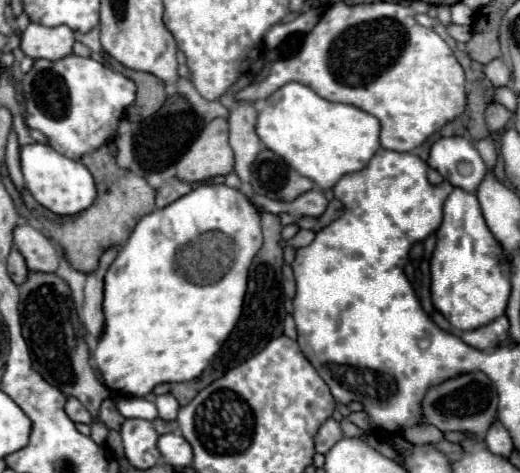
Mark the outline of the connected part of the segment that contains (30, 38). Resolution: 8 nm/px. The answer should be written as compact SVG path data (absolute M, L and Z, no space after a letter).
M31 22L27 30L21 34L21 50L33 60L61 60L71 54L75 42L75 34L67 26L47 28Z

